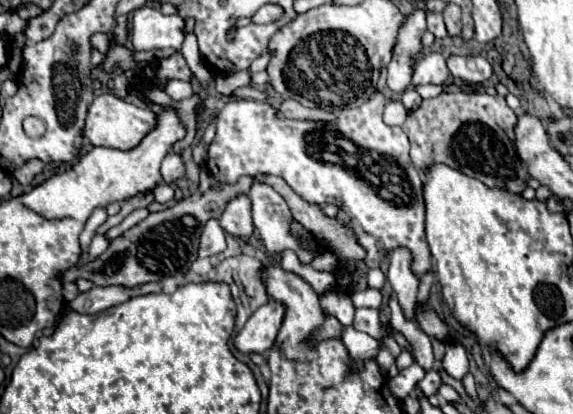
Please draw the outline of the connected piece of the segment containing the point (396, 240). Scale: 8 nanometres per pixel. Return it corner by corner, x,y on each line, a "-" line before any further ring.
376,91
364,105
354,109
342,109
334,121
314,123
278,117
276,109
266,101
230,99
220,111
216,135
208,147
206,167
218,183
236,183
242,175
260,173
282,177
304,201
318,207
332,203
340,209
336,219
340,219
346,227
354,231
358,245
366,249
364,263
368,267
380,267
388,253
398,247
406,247
412,255
412,273
422,277
424,273
432,271
432,255
424,235
422,179
418,169
410,161
406,133
400,127
392,127
382,121
382,111
386,103
388,99
384,97
384,93

